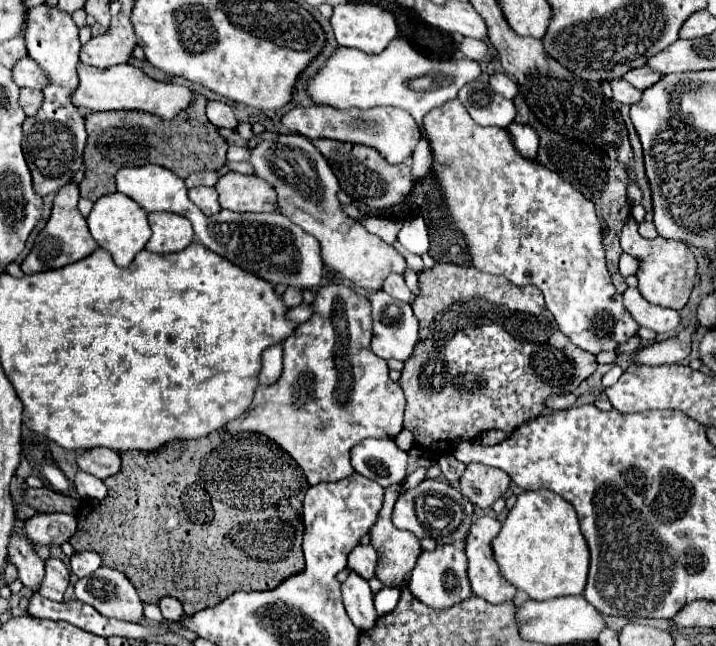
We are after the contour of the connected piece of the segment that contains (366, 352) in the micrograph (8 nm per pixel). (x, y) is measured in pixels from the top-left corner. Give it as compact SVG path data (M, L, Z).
M328 285L316 293L314 315L298 325L284 347L284 371L278 383L270 387L258 387L252 409L242 417L230 421L226 429L236 435L240 431L254 431L276 441L288 451L294 461L306 473L310 485L320 481L340 481L354 473L350 465L350 449L354 443L366 437L390 437L394 439L402 431L404 393L398 383L388 377L388 365L370 351L372 337L372 307L370 301L344 285Z

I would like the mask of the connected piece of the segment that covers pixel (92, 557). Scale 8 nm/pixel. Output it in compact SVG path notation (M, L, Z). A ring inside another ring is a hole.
M76 553L70 557L70 569L76 577L86 577L94 573L100 567L100 555L98 553Z

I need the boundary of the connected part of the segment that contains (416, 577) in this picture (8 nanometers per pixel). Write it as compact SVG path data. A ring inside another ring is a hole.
M438 545L434 551L422 551L408 581L410 591L432 609L452 607L472 595L466 575L466 553L456 545Z

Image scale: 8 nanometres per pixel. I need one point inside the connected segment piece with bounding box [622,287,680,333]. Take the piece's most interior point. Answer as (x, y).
(662, 319)

